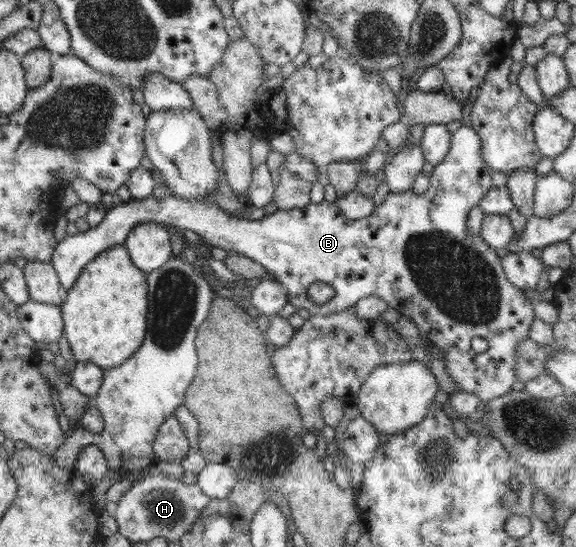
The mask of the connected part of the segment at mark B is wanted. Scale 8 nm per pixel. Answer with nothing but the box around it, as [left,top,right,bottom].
[49,125,536,405]

